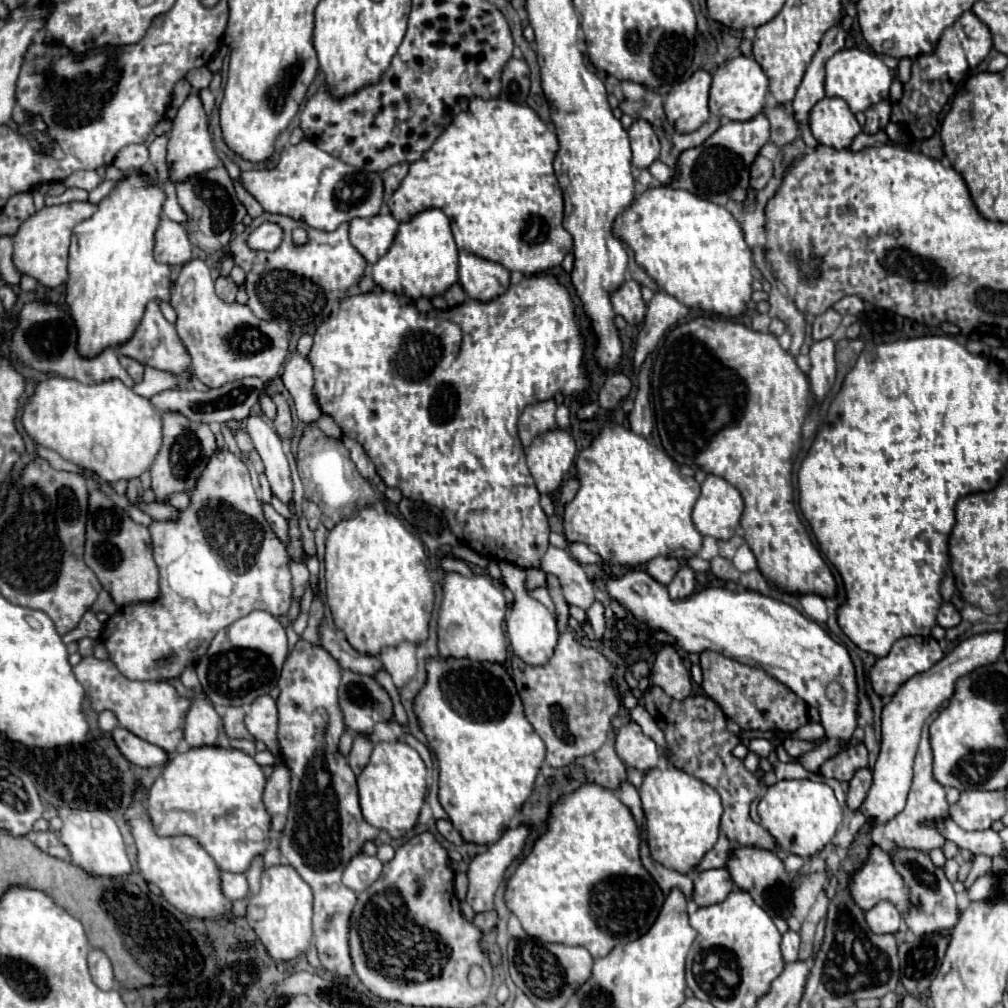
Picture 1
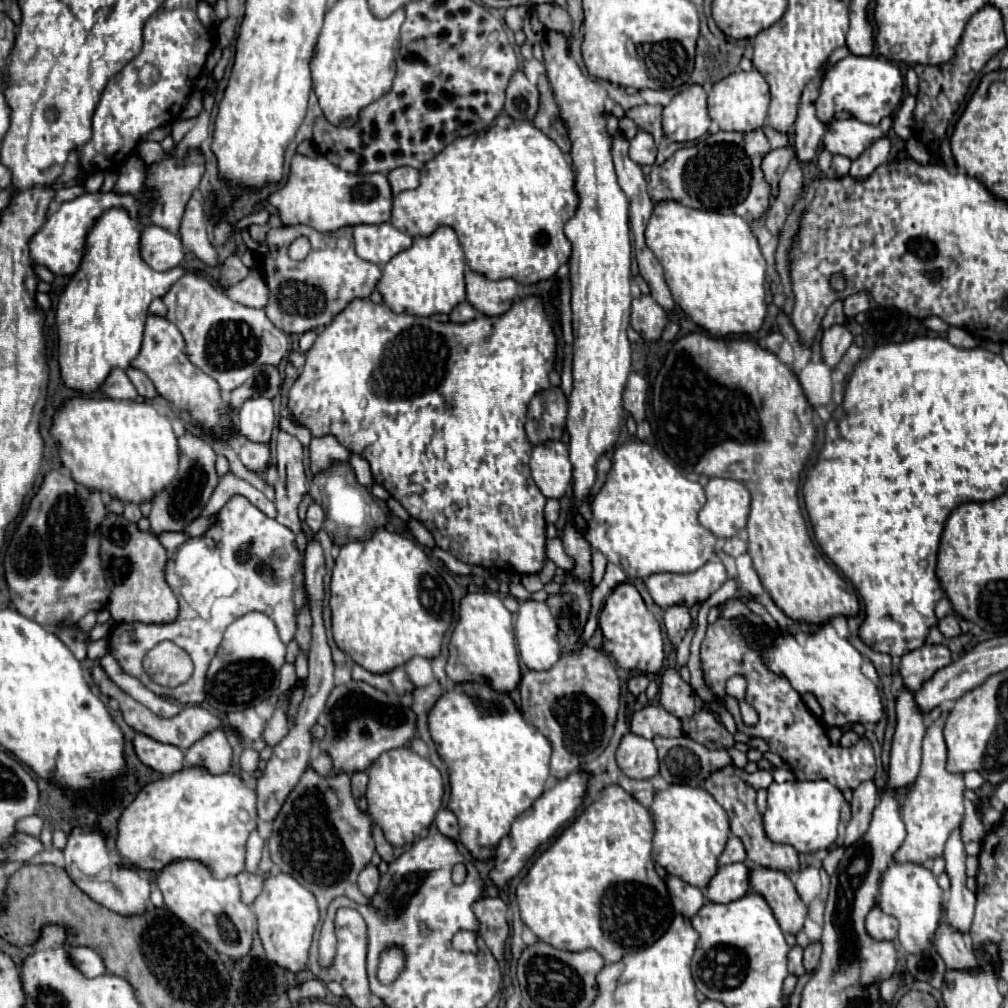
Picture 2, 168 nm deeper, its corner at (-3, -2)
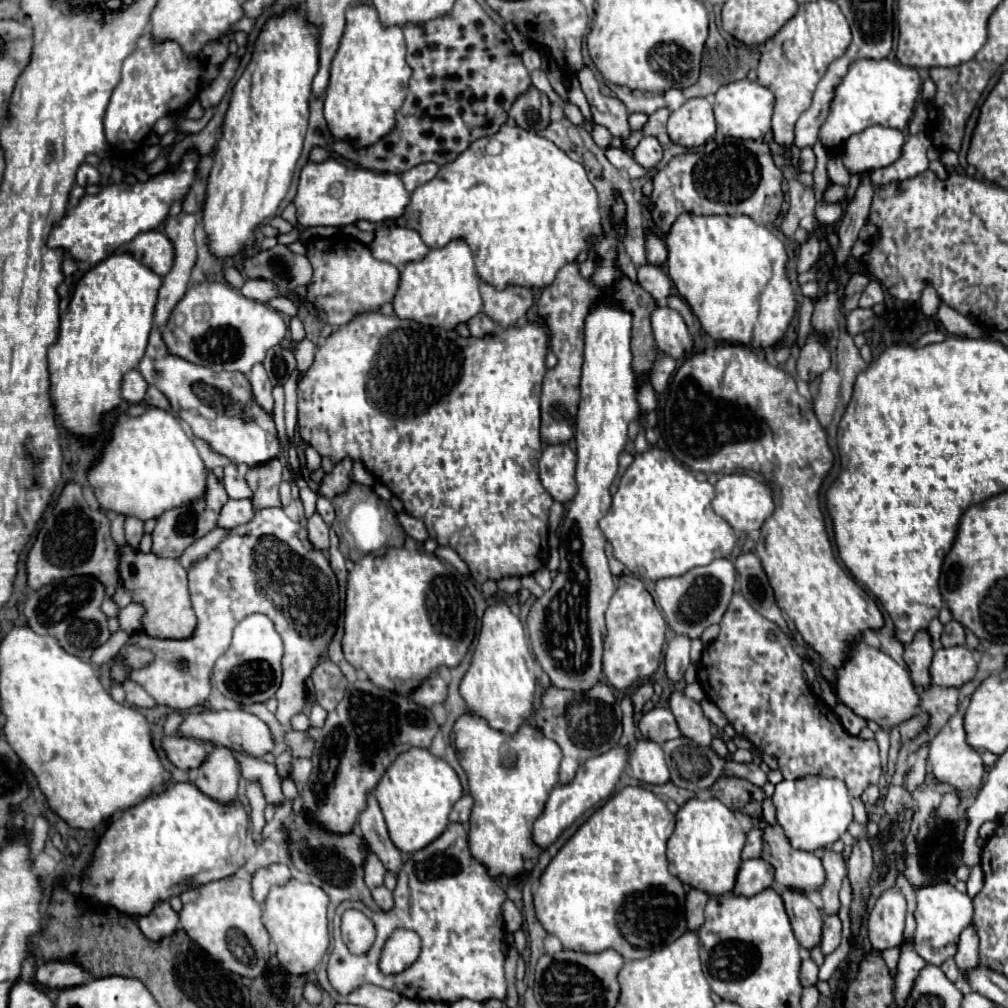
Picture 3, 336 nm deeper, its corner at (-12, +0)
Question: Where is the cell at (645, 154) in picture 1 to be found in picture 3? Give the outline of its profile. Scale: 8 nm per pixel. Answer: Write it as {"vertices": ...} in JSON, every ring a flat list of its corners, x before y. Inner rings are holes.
{"vertices":[[644,136,632,152,634,152,634,160,648,170,654,170,656,164,662,160,662,146,654,136]]}

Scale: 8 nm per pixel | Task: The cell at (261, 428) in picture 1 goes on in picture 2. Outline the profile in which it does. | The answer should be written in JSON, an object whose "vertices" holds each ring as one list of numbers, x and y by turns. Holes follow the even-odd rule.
{"vertices":[[251,398,243,402,237,422,237,432,241,436,247,436,253,442,269,442,273,426,275,426,275,416,271,400]]}

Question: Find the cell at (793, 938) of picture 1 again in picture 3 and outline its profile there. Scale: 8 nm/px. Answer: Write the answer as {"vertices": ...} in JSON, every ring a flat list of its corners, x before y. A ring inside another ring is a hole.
{"vertices":[[804,958,802,960,802,968,800,968,800,982,802,986,812,986,818,980,818,964,812,958]]}

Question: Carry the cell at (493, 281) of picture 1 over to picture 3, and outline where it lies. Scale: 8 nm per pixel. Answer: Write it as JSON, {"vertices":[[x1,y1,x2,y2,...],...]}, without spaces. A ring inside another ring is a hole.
{"vertices":[[486,282,480,284,480,296,482,296,482,312,488,314,494,322,498,322,502,328,514,326,532,306,532,290,524,286,506,286,504,290,498,290]]}

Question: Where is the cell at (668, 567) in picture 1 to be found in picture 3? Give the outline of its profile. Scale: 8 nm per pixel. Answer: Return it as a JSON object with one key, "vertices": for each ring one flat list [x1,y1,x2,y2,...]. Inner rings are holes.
{"vertices":[[718,558,718,560,710,562,708,566,692,568,684,576,658,580,656,598,666,616,668,626,674,632,688,634,690,638,698,638,710,624,718,624,720,618,724,616,728,602,734,594,734,582,736,582,734,564,728,558]]}

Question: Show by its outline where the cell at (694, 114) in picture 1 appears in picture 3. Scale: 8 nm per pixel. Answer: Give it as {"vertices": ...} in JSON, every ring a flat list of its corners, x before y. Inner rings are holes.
{"vertices":[[690,98,670,114,668,134,672,142,694,148,702,146,716,132,716,120,708,98]]}

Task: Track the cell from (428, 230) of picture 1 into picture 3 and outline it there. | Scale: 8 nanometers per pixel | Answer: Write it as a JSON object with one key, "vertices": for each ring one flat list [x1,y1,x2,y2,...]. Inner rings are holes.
{"vertices":[[452,240,444,248,432,248,422,260,408,262,404,266,392,306,398,318,410,318,428,326,444,326,450,330,460,322,468,322,468,318,482,310,478,284,480,278,474,268,470,246,464,240]]}

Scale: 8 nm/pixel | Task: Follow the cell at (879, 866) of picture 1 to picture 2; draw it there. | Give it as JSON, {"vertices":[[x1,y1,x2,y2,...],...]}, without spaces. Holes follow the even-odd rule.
{"vertices":[[893,862,887,872,883,874,877,904,883,912,895,916,899,920,899,946,911,952,925,952,933,944,933,936,939,928,941,914,943,914,943,890,937,884,937,878,923,866,917,864,897,864]]}

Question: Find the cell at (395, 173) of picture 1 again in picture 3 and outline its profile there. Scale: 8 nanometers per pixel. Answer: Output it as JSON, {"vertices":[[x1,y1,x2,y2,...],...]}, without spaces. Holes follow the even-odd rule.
{"vertices":[[424,162,424,164,420,164,420,166,414,166,414,168,406,170,404,174,400,174,400,178,402,178,402,182,404,182,404,188,406,188,408,192,414,192,418,186,426,184,428,180,432,180,434,174,436,174,436,170,438,170,438,164,434,164,434,162]]}

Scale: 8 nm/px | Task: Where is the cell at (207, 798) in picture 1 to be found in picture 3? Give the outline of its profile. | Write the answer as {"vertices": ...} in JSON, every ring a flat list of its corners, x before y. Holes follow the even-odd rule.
{"vertices":[[192,782,172,784,166,790,148,796,146,800,124,808,102,836,94,862,82,878,80,894,88,902,100,902,100,906,114,906,124,914,148,914,160,900,178,896,186,886,208,884,226,876,232,876,246,862,248,844,248,810,236,802,220,802,206,796]]}

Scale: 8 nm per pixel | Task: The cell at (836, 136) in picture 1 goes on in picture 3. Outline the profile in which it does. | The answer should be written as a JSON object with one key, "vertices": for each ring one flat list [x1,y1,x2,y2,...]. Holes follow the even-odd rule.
{"vertices":[[868,126,866,130,852,134,842,146,842,162,854,172,876,170,898,160,904,146,904,134,888,126]]}

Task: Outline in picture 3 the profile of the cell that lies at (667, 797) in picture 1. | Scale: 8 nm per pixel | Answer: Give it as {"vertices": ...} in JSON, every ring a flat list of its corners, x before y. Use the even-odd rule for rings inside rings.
{"vertices":[[690,798,676,812,676,828,668,840,670,872,684,884,704,890,706,894,724,894,734,888,744,846,744,830,736,814,718,798]]}

